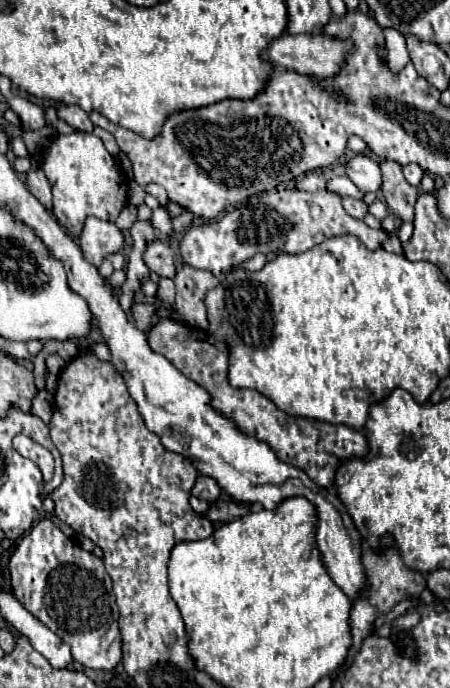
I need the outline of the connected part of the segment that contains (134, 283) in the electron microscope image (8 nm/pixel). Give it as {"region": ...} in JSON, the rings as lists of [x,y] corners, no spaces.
{"region":[[[133,245],[129,257],[127,257],[127,279],[121,285],[121,305],[127,313],[127,317],[133,321],[131,317],[131,293],[135,293],[135,289],[141,287],[141,281],[149,277],[149,269],[143,263],[143,249],[139,245]]]}

